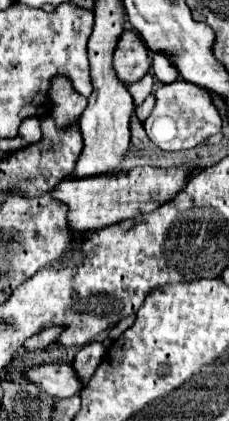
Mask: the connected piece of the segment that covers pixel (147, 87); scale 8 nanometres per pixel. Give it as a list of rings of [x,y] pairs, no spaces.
[[[151,74],[143,76],[141,80],[137,80],[137,82],[129,84],[129,86],[127,86],[127,90],[129,90],[129,94],[133,96],[135,104],[141,104],[141,102],[143,102],[151,92],[153,92],[153,76],[151,76]]]

